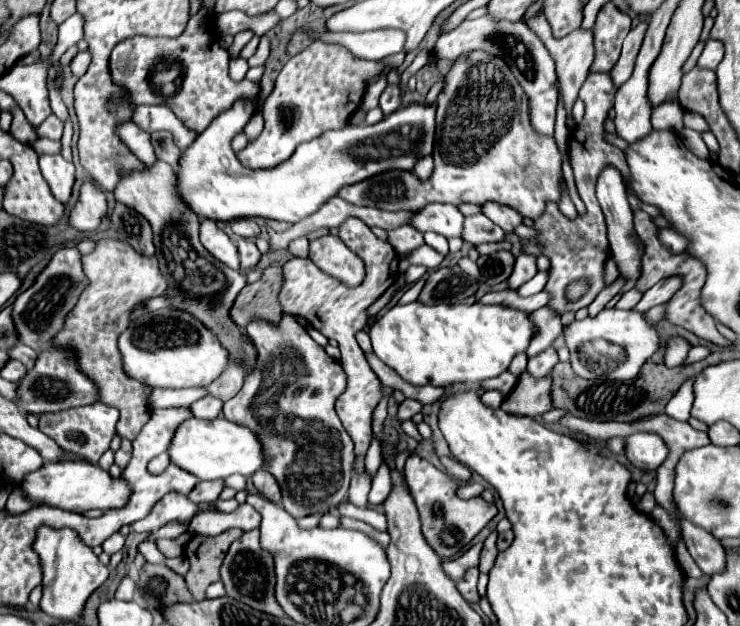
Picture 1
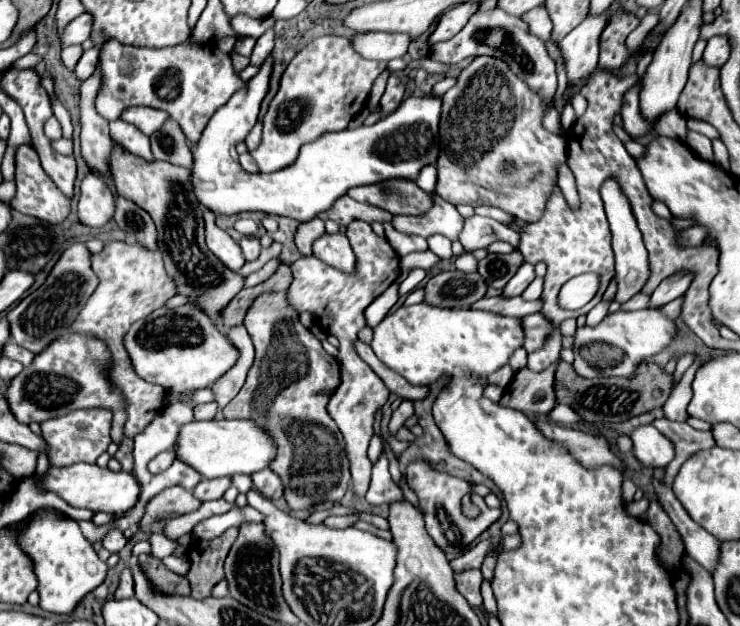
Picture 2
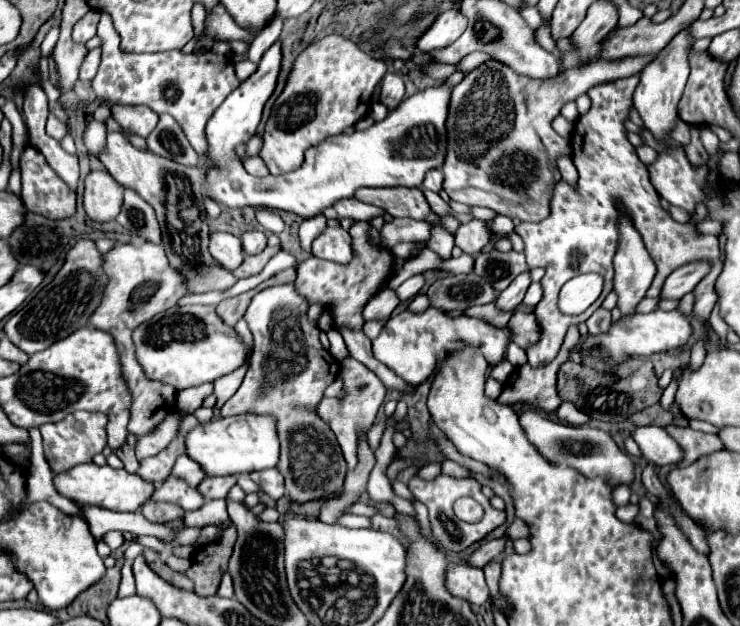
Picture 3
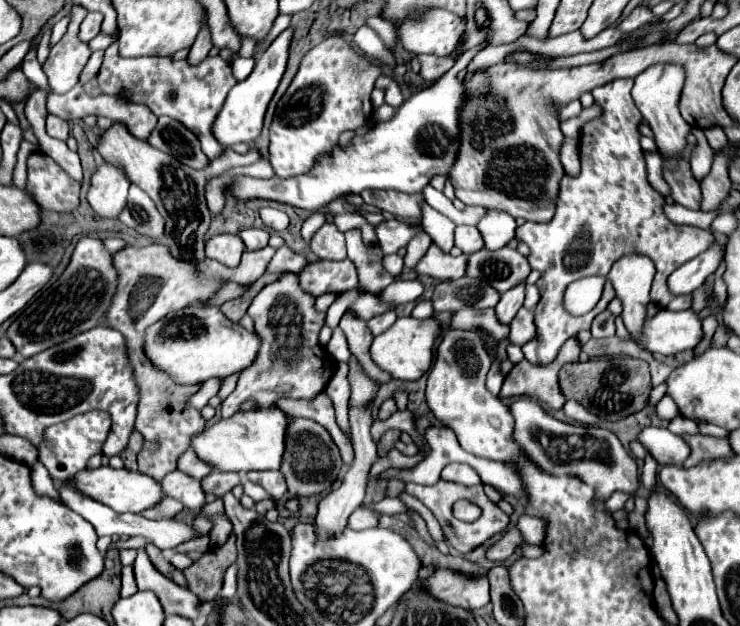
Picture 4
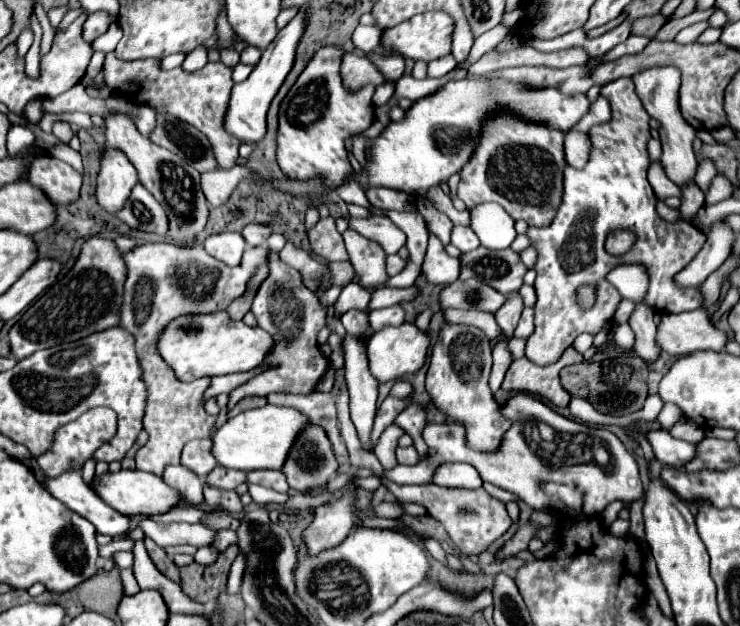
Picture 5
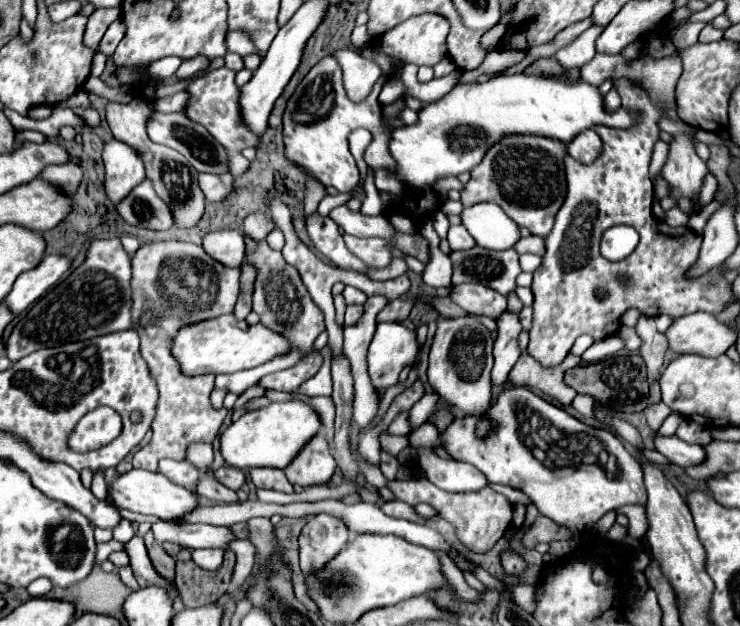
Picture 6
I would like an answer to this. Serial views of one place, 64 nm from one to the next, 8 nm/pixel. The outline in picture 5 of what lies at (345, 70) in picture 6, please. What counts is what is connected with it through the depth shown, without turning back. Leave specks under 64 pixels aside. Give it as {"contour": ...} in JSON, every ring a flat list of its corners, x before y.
{"contour":[[346,52,346,56,344,56,342,74,344,74,346,86,350,86,352,90,356,90,364,84,378,86,386,82,380,70,368,58,360,58,350,52]]}

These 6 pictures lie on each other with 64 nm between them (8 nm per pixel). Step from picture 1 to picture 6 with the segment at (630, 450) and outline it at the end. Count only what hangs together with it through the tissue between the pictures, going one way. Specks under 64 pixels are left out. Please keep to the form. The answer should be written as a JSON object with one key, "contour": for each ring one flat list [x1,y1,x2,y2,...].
{"contour":[[654,436,656,450,666,456,674,466,694,466,700,460,704,460,704,448,688,444,676,436]]}

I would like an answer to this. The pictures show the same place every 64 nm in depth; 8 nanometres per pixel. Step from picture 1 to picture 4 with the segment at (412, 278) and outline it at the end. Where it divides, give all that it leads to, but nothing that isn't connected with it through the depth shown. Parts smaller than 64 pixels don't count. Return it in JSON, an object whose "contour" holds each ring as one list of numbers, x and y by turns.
{"contour":[[418,278,400,280,400,282,392,282,388,288,384,288,380,298,386,302,394,302,394,304,406,304,406,302,416,302,420,298,422,290,424,290,424,286]]}

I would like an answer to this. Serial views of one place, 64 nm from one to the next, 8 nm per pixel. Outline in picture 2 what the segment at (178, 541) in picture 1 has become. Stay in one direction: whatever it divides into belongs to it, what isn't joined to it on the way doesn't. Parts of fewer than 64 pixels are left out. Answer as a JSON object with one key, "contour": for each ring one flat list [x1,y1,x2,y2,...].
{"contour":[[152,534,150,536,150,544,152,544,152,552,156,558,166,558,172,556,176,552,176,548,180,546,176,540,170,540,162,534]]}

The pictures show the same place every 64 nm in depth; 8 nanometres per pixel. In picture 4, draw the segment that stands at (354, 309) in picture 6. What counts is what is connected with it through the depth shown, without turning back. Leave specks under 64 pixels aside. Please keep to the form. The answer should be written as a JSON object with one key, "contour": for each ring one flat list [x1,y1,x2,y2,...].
{"contour":[[348,312,348,314,342,316,342,320,340,320,338,326,340,326,342,332,346,334,350,352,352,352,352,356,358,358,358,362,360,362,362,368,364,368,364,372,366,372,370,378,374,378,374,380,378,380,378,382,382,382,382,384,384,384,384,382,390,382,392,376,390,376,388,372,384,372,384,370,380,370,380,368,372,362,372,358,370,358,372,334,368,332,366,322,364,322,362,318,358,318,356,314]]}

